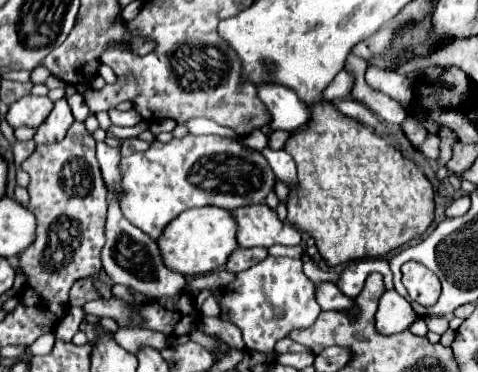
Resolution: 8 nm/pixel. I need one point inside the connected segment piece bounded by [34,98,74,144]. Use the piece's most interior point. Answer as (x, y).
(54, 129)

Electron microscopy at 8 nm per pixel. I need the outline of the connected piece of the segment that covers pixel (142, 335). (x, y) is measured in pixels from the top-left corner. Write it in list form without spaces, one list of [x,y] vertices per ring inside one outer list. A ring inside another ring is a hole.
[[[120,328],[114,334],[114,340],[132,354],[140,346],[152,346],[156,350],[162,350],[168,346],[168,338],[162,332],[154,332],[154,330],[146,330],[146,328]]]

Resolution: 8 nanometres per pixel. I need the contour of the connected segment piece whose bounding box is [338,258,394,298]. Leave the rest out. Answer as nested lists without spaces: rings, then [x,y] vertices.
[[[378,258],[378,260],[360,260],[360,262],[354,262],[354,264],[346,266],[344,272],[340,274],[338,286],[340,286],[340,290],[344,290],[344,294],[348,294],[350,298],[356,298],[362,292],[364,282],[366,282],[366,278],[372,272],[380,272],[383,276],[385,290],[392,290],[394,288],[393,274],[390,272],[388,262],[384,258]]]

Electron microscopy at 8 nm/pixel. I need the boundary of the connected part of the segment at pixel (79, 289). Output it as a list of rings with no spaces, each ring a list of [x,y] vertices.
[[[92,276],[74,282],[74,286],[70,288],[70,294],[68,294],[70,296],[70,306],[84,306],[88,300],[100,298],[100,294],[96,294],[98,290],[92,284],[94,284]]]

